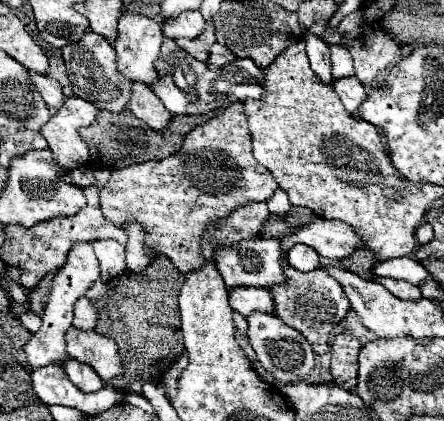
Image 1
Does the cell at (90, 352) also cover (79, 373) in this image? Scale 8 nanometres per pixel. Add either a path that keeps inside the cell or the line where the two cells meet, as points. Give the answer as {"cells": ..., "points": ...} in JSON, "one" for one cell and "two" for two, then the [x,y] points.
{"cells":"two","points":[[70,358],[74,358],[80,363],[93,368],[105,386]]}

